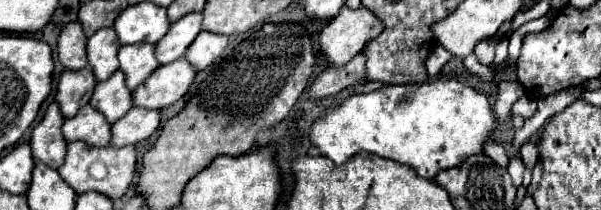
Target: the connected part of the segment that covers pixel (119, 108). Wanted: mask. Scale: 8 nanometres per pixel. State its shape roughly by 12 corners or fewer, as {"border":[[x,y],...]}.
{"border":[[122,71],[96,85],[90,105],[110,123],[132,109]]}

